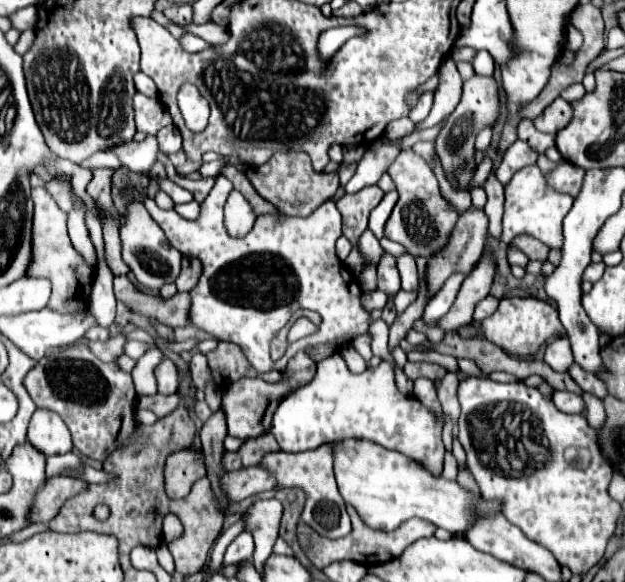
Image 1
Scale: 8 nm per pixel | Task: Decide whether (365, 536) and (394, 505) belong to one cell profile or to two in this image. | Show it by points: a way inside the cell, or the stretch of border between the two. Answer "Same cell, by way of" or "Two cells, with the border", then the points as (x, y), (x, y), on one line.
Two cells, with the border (355, 509), (359, 517), (369, 527), (376, 530), (394, 531), (405, 521), (412, 518), (424, 519), (438, 527)

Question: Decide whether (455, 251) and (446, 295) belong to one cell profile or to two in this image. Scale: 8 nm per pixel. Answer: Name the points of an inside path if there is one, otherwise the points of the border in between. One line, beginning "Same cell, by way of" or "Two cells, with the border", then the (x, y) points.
Two cells, with the border (428, 298), (435, 295), (451, 275), (458, 272), (470, 273)

